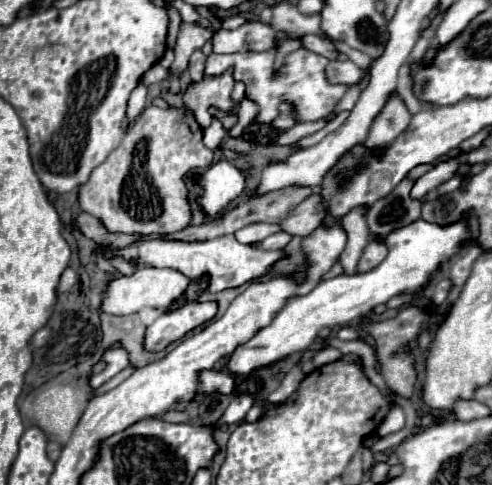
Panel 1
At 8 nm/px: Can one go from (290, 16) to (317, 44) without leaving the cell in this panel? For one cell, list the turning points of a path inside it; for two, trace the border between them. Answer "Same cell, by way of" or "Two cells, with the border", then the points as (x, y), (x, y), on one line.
Two cells, with the border (299, 44), (307, 34), (317, 34), (318, 37), (326, 38)

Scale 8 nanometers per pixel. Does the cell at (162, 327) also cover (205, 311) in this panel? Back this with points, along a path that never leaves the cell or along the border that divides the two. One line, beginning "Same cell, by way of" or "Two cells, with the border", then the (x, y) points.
Same cell, by way of (162, 325), (188, 308)

